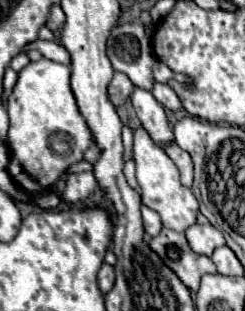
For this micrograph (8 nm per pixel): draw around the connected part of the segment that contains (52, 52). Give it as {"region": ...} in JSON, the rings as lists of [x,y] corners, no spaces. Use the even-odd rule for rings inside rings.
{"region":[[[37,39],[37,41],[29,43],[29,45],[25,45],[23,53],[29,53],[31,49],[41,51],[41,53],[43,53],[43,57],[47,57],[47,59],[53,59],[53,61],[59,61],[59,63],[63,63],[63,65],[69,65],[69,53],[67,53],[67,51],[65,51],[65,47],[63,47],[63,45],[59,45],[59,43]]]}

